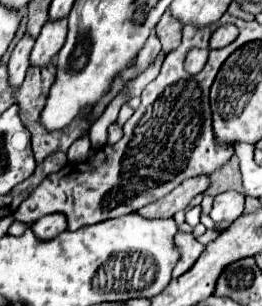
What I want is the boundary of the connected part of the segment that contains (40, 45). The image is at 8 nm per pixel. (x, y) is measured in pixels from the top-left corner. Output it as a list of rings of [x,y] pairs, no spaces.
[[[67,20],[47,22],[47,26],[43,26],[43,32],[35,40],[31,52],[31,66],[39,66],[39,68],[47,66],[61,50],[65,36],[67,36]]]

